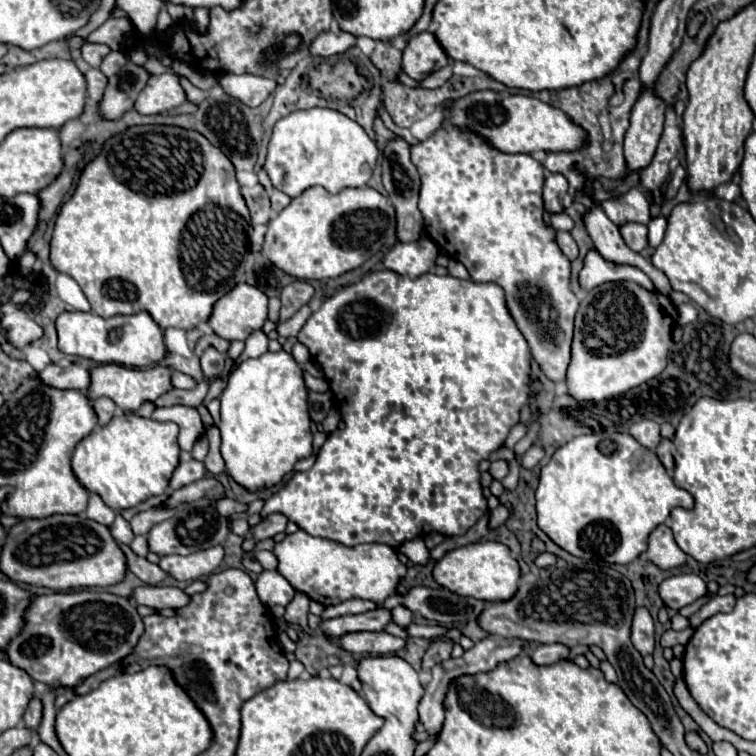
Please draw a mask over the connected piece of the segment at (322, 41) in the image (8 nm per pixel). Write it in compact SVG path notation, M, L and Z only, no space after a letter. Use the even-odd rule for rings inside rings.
M330 29L320 33L308 47L310 55L320 55L320 57L330 57L330 55L338 55L344 53L346 49L350 49L356 43L356 37L352 37L350 33L342 31L342 29Z

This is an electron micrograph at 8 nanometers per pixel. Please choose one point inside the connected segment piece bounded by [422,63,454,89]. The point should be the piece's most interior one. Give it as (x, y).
(440, 77)

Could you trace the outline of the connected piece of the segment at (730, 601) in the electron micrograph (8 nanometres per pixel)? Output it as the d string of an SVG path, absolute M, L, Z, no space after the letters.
M716 595L710 603L706 603L698 613L694 613L690 617L690 623L692 627L698 627L700 623L704 623L708 617L716 615L716 613L730 613L734 609L734 603L736 603L736 597L734 595Z

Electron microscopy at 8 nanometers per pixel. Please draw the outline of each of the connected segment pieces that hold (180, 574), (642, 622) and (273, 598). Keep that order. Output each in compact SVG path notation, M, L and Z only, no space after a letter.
M216 545L212 549L202 549L190 555L168 555L160 559L160 567L178 581L194 581L210 575L222 561L224 547Z
M636 607L630 639L642 655L650 655L654 651L654 621L646 607Z
M262 571L256 581L256 591L266 607L274 605L286 607L296 593L296 589L278 571Z

